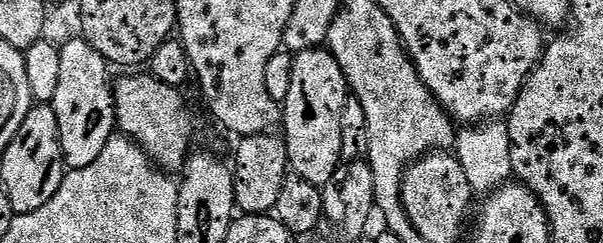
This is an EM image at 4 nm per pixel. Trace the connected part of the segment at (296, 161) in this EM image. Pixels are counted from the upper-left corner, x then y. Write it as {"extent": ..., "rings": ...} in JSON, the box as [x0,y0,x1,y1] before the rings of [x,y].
{"extent":[280,48,348,188],"rings":[[[319,48],[293,55],[290,83],[286,86],[286,106],[280,110],[280,126],[286,139],[286,161],[297,177],[319,188],[332,180],[332,172],[342,165],[342,113],[348,96],[346,77],[329,49]]]}

